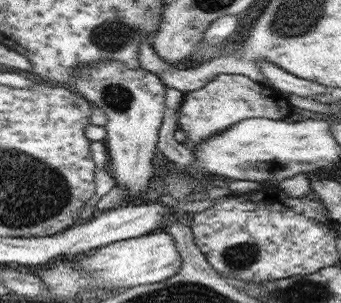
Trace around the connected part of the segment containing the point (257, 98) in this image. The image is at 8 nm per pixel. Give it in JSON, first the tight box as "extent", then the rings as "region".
{"extent":[178,74,293,149],"region":[[[236,74],[219,75],[200,89],[187,92],[183,95],[180,109],[178,125],[187,135],[184,144],[192,149],[243,119],[283,120],[293,111],[287,95],[278,92],[270,85],[251,81],[249,77]]]}

